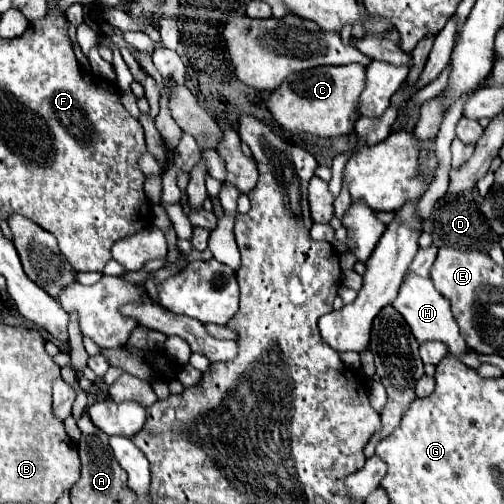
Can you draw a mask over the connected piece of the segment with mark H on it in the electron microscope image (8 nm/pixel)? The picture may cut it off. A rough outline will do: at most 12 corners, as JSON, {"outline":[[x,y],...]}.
{"outline":[[409,275],[393,307],[419,343],[467,353],[449,303],[429,277]]}

